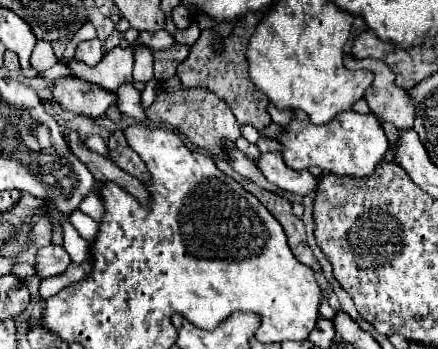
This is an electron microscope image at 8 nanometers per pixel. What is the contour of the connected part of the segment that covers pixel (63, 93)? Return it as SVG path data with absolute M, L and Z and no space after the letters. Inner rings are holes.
M61 78L55 82L53 98L75 114L103 118L109 108L117 106L117 94L81 78Z

